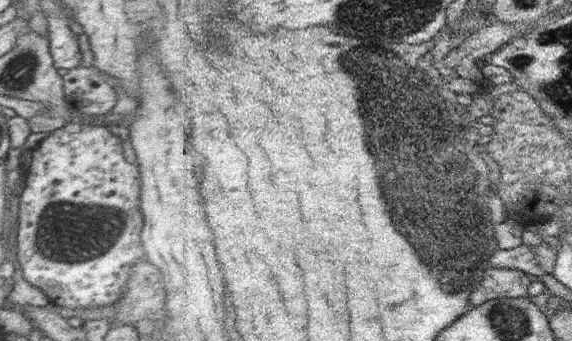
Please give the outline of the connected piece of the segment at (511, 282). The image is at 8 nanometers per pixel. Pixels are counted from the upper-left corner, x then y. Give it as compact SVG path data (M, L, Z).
M491 265L486 272L482 286L472 298L472 307L482 306L494 298L520 298L530 296L534 276L517 268L496 268Z

